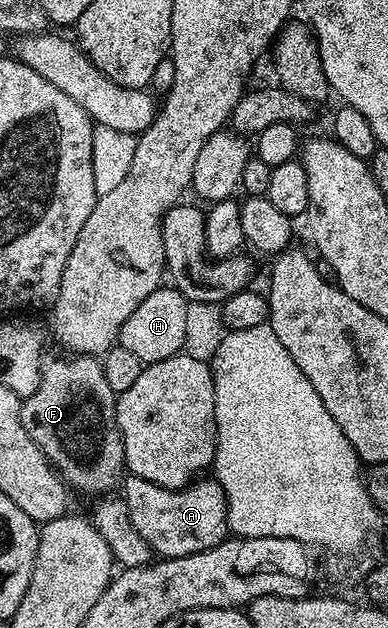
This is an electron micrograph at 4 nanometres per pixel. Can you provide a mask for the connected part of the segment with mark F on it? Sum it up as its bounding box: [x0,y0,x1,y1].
[20,353,126,496]

